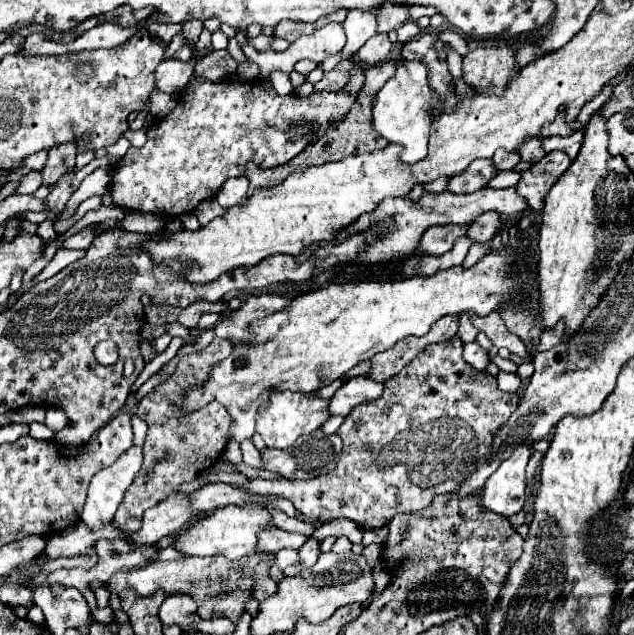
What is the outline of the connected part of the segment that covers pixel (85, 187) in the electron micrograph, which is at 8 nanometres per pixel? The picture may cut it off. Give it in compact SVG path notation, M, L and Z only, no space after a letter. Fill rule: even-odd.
M96 168L92 174L88 174L84 178L84 182L80 184L80 188L70 196L70 200L68 200L66 208L64 208L64 214L60 214L58 220L72 218L72 214L76 212L76 208L78 208L80 202L84 202L90 196L102 196L102 194L106 194L108 186L110 186L110 168Z

